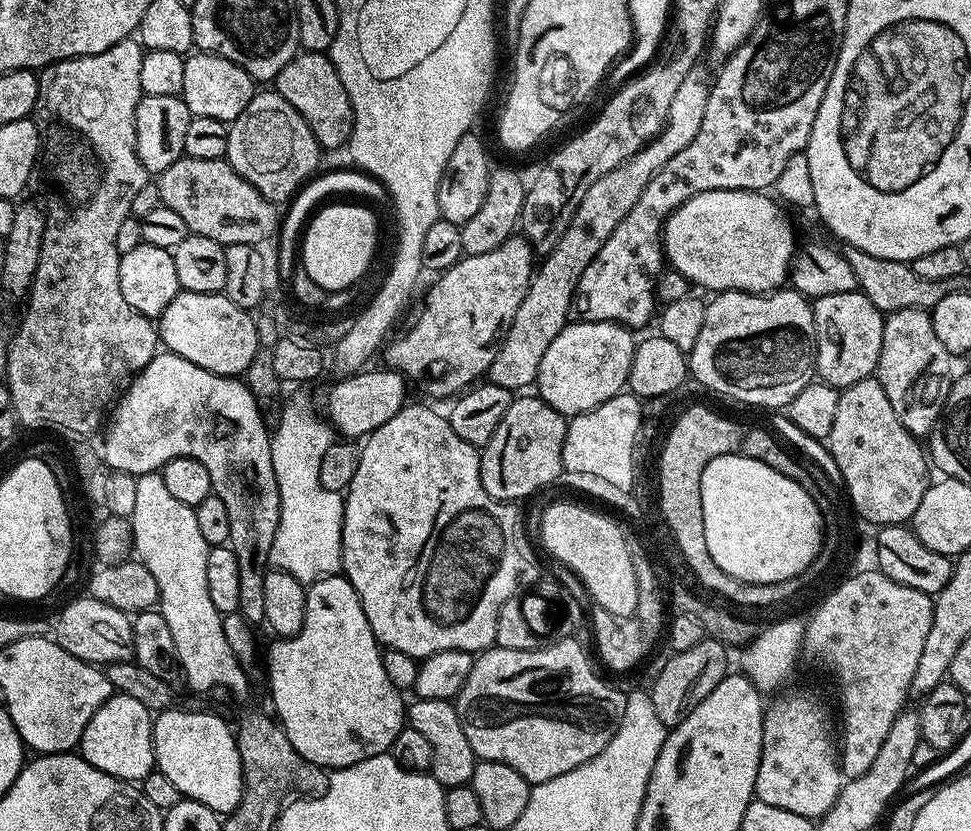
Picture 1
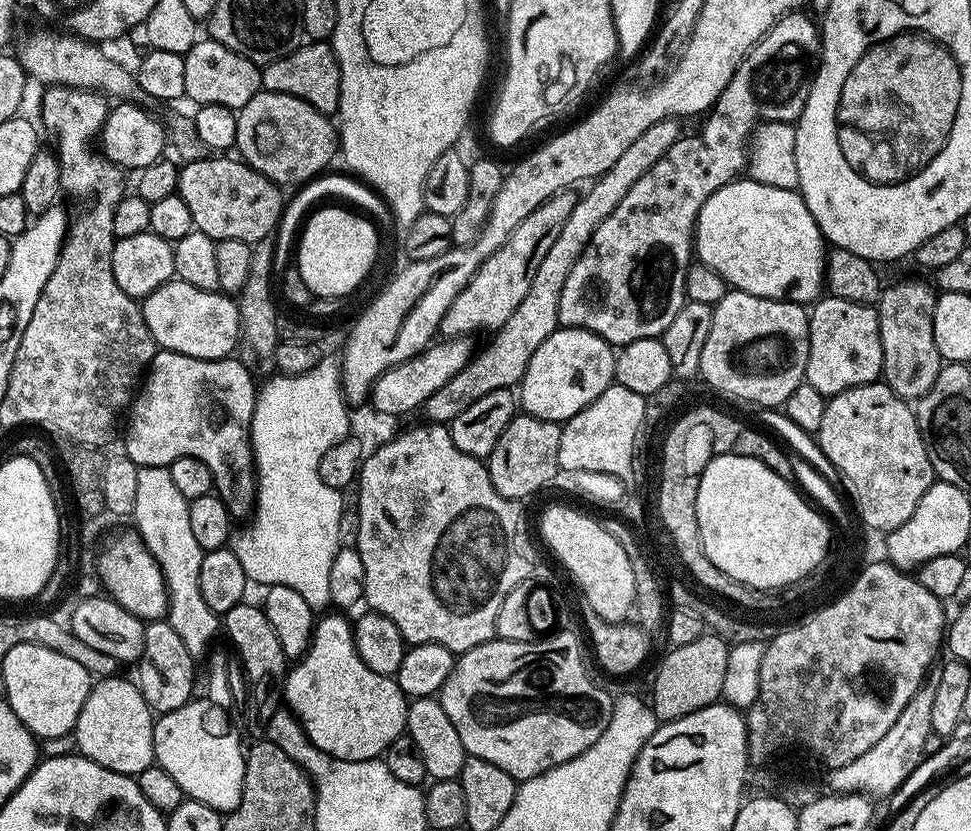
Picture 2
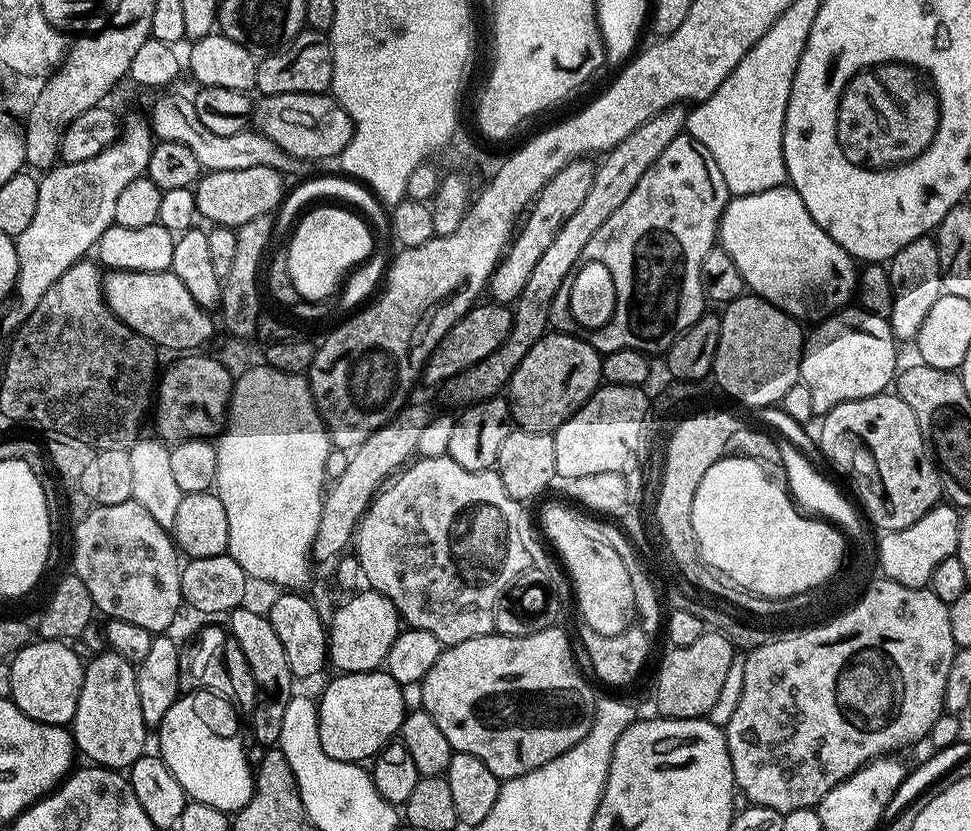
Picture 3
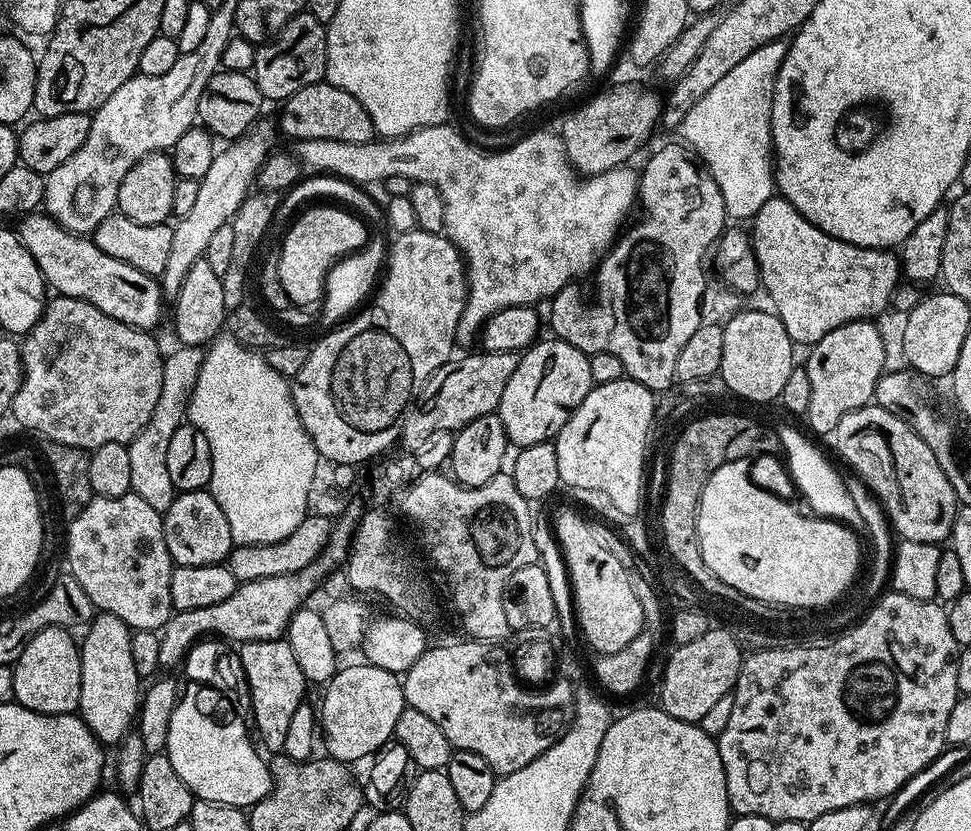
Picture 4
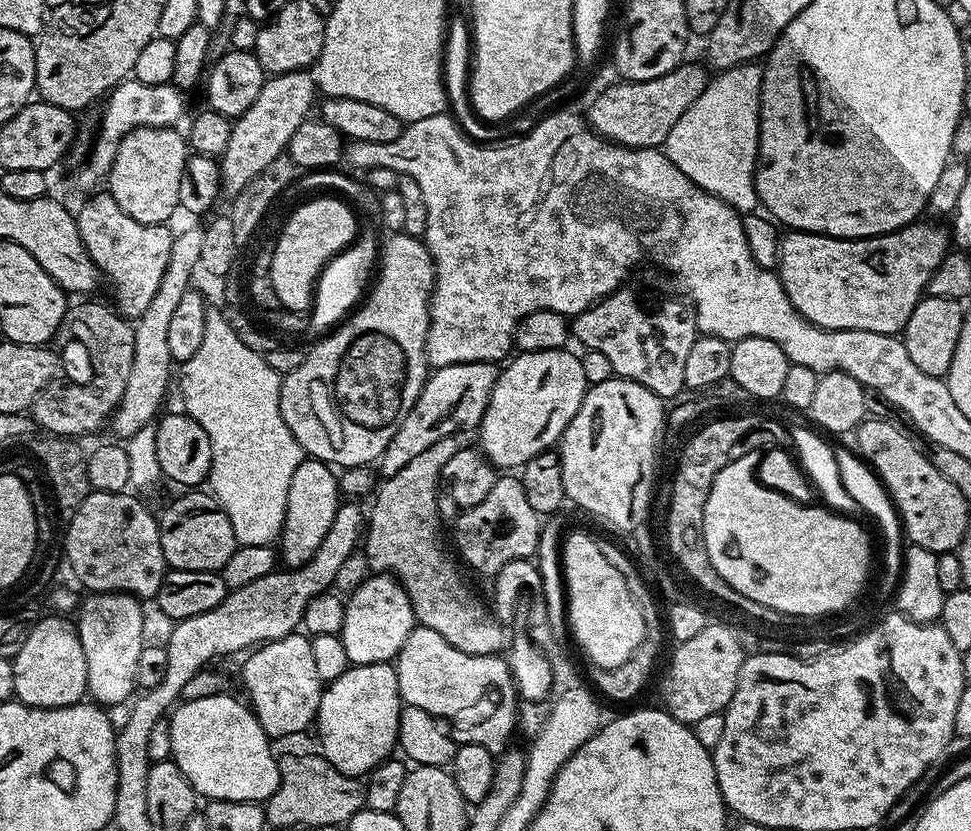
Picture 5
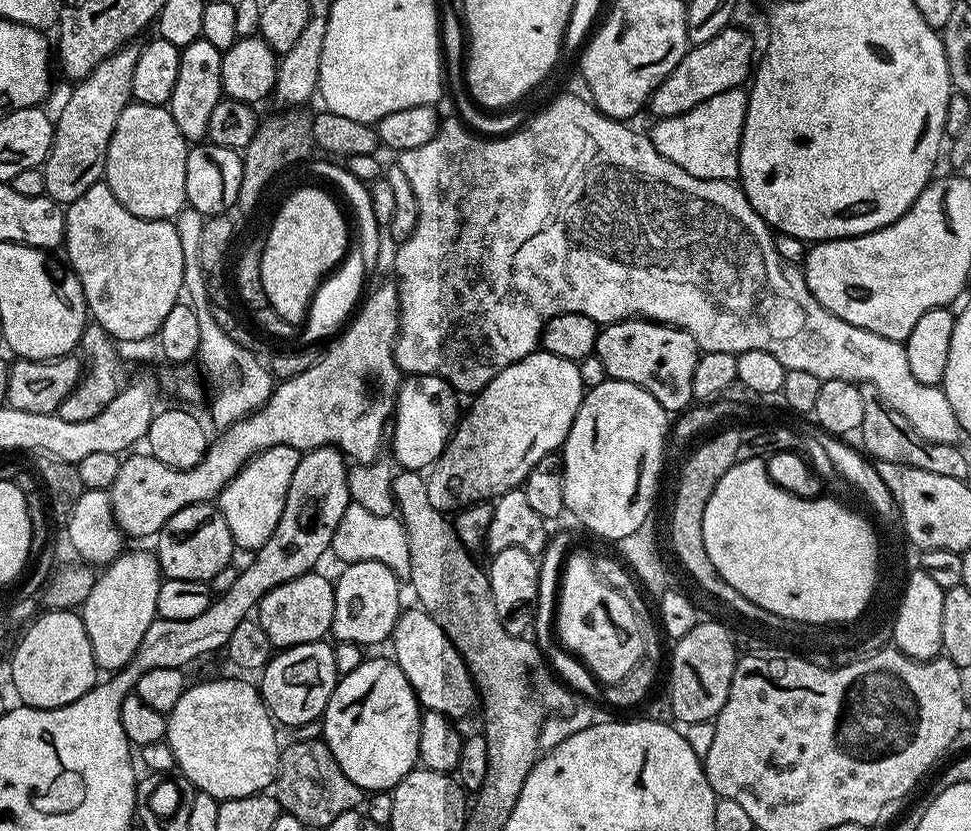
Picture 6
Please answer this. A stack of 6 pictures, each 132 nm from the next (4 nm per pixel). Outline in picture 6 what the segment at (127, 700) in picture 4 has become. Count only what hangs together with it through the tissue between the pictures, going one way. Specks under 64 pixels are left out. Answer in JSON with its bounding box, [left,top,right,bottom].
[79,550,162,674]

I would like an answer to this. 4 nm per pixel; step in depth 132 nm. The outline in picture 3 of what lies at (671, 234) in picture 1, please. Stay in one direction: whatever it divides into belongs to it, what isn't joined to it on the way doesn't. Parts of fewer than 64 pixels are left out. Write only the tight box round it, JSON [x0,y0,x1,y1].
[718,186,857,322]

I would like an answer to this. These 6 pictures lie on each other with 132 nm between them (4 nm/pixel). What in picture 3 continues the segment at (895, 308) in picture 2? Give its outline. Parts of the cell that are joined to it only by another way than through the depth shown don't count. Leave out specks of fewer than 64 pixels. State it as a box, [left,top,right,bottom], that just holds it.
[886,235,945,341]

